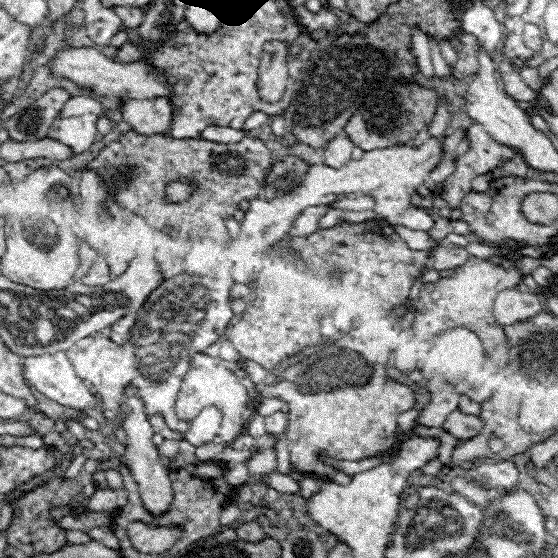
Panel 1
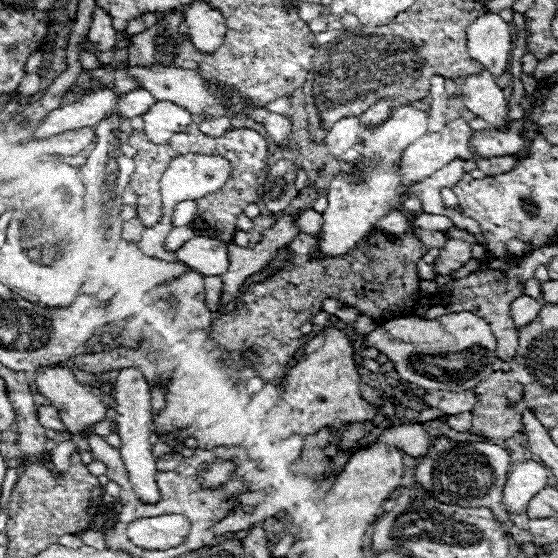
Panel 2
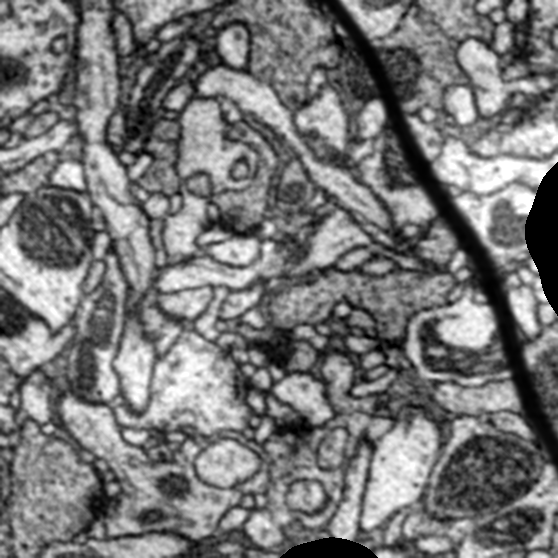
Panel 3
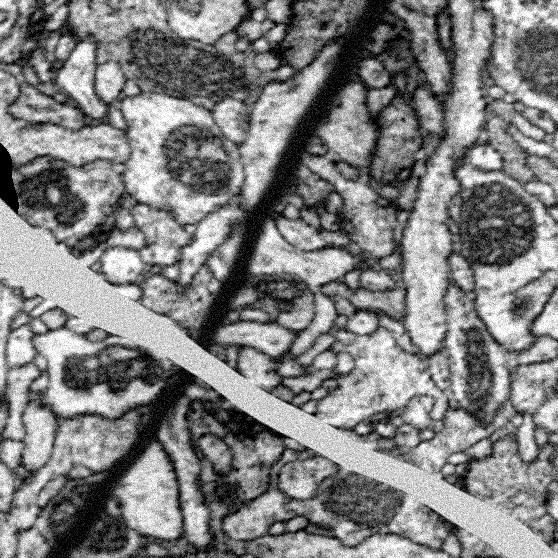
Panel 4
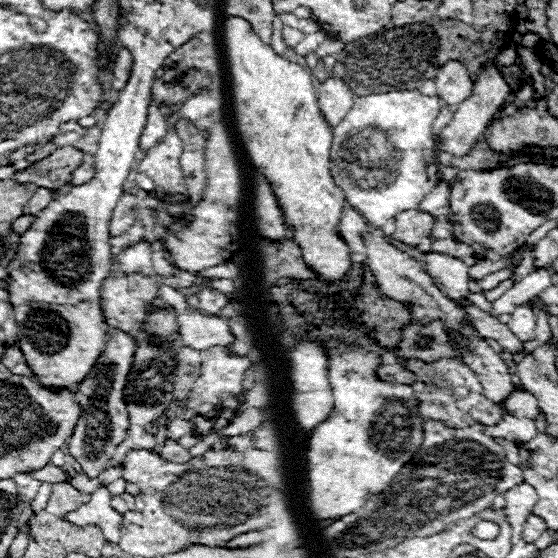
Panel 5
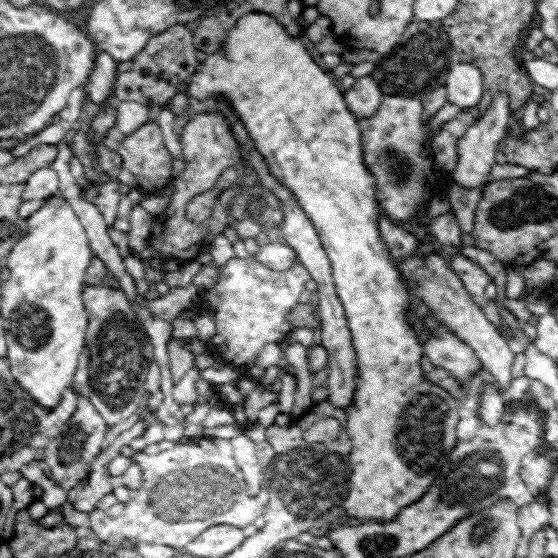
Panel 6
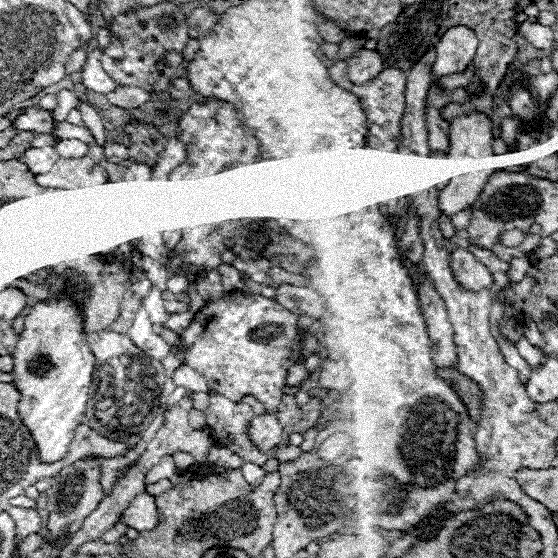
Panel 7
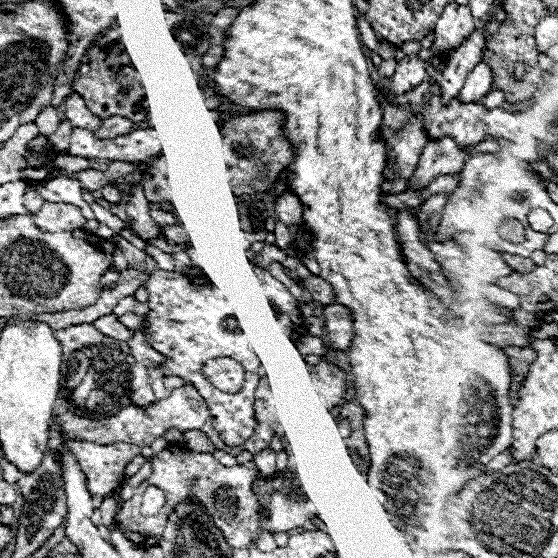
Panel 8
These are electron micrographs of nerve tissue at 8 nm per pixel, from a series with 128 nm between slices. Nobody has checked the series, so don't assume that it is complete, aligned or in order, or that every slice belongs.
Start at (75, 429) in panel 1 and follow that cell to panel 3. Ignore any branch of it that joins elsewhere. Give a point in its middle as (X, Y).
(35, 395)

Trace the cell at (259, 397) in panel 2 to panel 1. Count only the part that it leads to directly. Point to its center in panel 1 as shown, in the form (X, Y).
(277, 423)

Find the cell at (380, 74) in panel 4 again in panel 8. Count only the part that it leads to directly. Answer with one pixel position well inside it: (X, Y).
(416, 377)

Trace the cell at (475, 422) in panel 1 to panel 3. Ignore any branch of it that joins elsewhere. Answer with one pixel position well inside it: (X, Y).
(507, 422)

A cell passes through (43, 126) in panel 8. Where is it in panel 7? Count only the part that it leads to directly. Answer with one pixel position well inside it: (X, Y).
(67, 100)

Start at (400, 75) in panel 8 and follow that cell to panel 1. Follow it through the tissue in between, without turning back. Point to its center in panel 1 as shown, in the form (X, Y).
(338, 151)

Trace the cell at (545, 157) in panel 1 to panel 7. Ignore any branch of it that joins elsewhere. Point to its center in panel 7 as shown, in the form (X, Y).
(457, 49)

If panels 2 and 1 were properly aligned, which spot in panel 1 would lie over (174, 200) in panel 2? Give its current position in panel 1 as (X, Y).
(170, 203)

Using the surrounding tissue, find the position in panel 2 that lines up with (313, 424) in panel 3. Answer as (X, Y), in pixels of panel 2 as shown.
(294, 425)

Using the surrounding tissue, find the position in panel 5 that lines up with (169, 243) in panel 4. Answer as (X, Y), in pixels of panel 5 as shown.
(397, 247)

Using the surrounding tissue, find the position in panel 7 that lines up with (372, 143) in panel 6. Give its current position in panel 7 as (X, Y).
(365, 114)

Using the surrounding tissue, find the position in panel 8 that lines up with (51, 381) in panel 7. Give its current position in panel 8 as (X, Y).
(25, 360)

